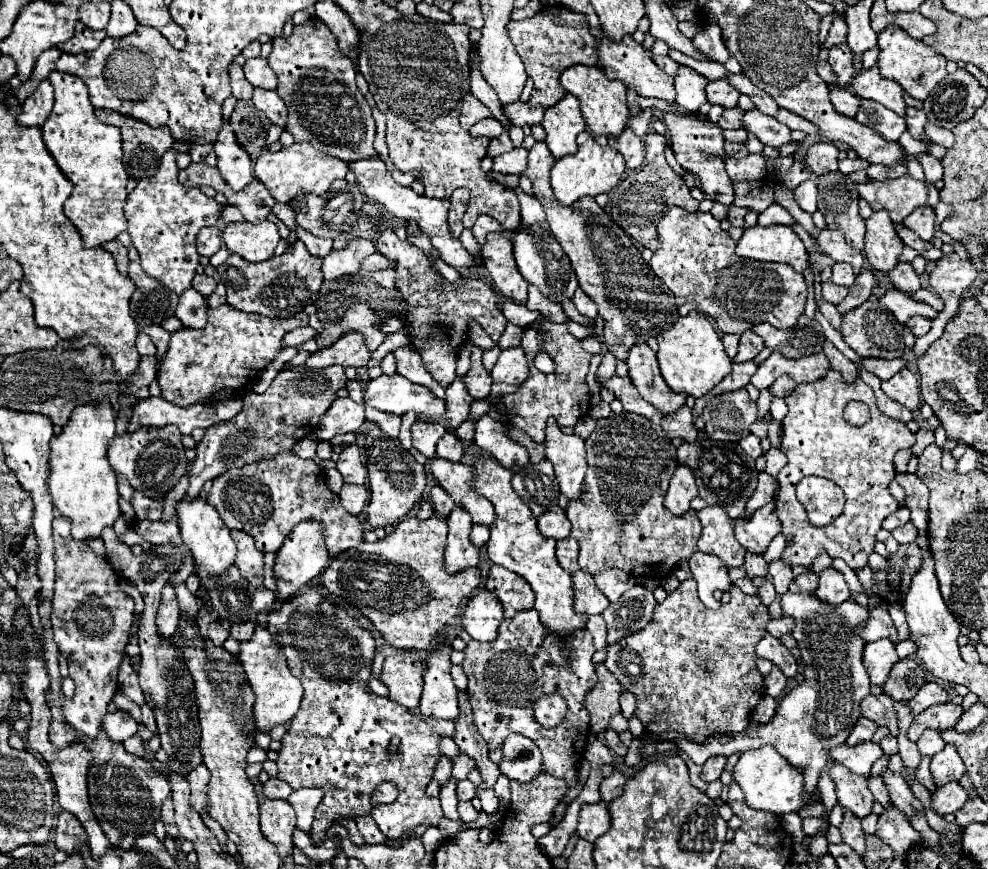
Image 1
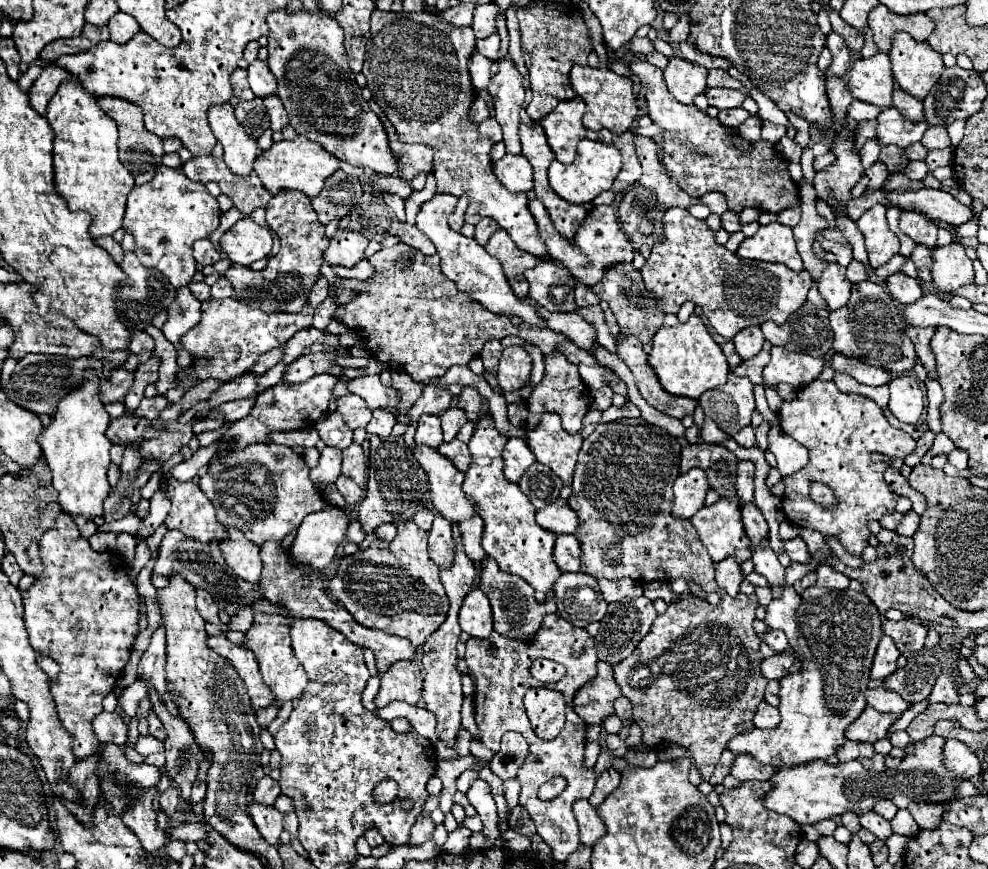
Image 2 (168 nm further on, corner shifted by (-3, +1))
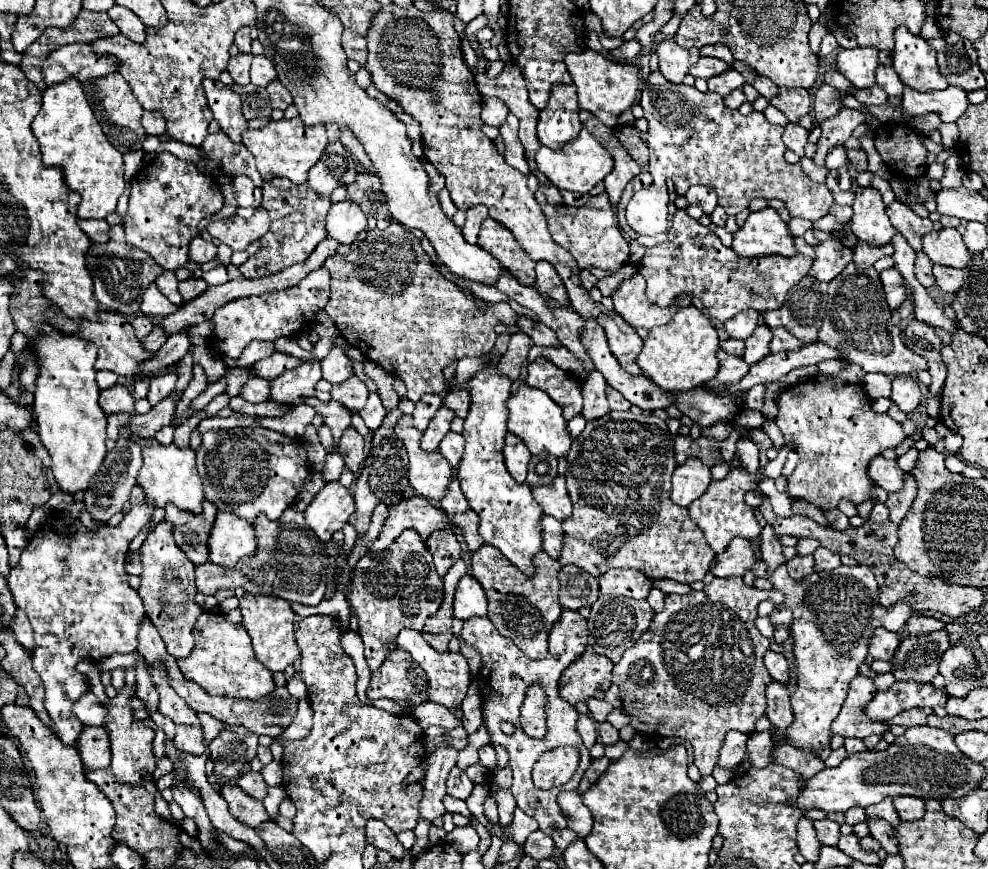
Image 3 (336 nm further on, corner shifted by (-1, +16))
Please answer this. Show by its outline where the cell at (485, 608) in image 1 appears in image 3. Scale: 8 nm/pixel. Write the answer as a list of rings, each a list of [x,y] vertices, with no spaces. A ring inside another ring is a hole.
[[[466,574],[460,578],[454,596],[454,616],[468,620],[472,616],[486,616],[486,594],[474,576]]]

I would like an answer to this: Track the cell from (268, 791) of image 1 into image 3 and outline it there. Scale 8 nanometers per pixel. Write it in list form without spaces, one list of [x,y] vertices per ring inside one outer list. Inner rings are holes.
[[[250,770],[250,772],[242,774],[242,776],[236,780],[236,784],[242,788],[244,794],[248,794],[248,796],[252,796],[252,798],[256,798],[256,800],[264,800],[266,794],[268,794],[268,786],[264,784],[264,778],[262,778],[260,772],[252,772],[252,770]]]

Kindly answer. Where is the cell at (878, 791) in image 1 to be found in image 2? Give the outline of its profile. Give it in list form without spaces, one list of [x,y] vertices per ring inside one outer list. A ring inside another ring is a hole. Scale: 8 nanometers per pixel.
[[[880,799],[876,805],[874,805],[874,811],[878,811],[882,817],[886,819],[892,819],[898,811],[898,807],[892,803],[892,799]]]

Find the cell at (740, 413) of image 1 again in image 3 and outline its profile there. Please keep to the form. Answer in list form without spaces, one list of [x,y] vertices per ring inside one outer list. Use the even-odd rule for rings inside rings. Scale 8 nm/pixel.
[[[718,348],[716,352],[718,360],[720,360],[720,372],[716,374],[716,378],[710,382],[712,386],[720,386],[720,384],[736,384],[736,380],[742,380],[748,372],[748,364],[732,354],[726,354],[722,348]]]

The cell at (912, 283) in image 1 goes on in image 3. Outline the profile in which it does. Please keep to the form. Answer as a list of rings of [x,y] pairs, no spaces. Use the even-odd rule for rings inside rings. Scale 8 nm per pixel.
[[[888,268],[880,274],[882,280],[882,288],[886,292],[886,302],[890,310],[896,310],[902,306],[904,302],[904,286],[902,286],[902,274],[896,268]]]

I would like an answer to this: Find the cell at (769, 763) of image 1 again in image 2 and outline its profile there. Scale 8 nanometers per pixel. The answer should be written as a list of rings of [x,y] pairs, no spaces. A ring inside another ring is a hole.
[[[930,735],[918,743],[914,743],[914,753],[904,757],[896,769],[888,769],[886,773],[874,773],[862,767],[860,761],[846,761],[828,765],[822,759],[804,763],[804,765],[778,765],[774,775],[770,777],[772,789],[762,797],[766,809],[792,817],[796,823],[816,823],[822,819],[832,819],[834,815],[842,815],[844,811],[862,813],[870,811],[874,803],[882,797],[894,799],[894,803],[904,809],[912,801],[926,803],[946,803],[954,793],[956,777],[952,777],[942,765],[942,747],[944,739],[938,735]]]

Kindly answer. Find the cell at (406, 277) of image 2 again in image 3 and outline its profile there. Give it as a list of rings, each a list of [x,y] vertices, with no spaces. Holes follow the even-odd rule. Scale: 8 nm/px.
[[[390,222],[386,230],[366,230],[364,240],[358,240],[348,254],[336,254],[326,260],[332,276],[332,294],[326,304],[326,314],[332,318],[340,334],[350,346],[356,346],[368,360],[382,366],[388,374],[400,378],[408,388],[408,400],[418,402],[422,394],[440,394],[446,390],[442,370],[464,356],[484,356],[496,342],[494,326],[504,322],[516,324],[516,312],[506,304],[492,304],[488,312],[480,312],[472,300],[450,280],[436,272],[432,260],[422,250],[420,240],[402,224]]]

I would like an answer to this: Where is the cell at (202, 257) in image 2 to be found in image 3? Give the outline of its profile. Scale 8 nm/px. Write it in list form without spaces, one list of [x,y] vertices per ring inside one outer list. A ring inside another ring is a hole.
[[[196,236],[192,242],[190,242],[190,252],[188,252],[190,260],[196,262],[196,264],[204,264],[204,262],[210,262],[216,258],[216,246],[212,242],[206,242],[204,238]]]

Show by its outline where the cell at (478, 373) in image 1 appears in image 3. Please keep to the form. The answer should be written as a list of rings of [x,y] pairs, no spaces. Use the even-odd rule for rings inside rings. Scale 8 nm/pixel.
[[[462,388],[462,390],[450,390],[446,392],[444,396],[444,402],[442,402],[446,408],[450,408],[456,416],[464,418],[468,414],[468,406],[470,406],[470,394]]]

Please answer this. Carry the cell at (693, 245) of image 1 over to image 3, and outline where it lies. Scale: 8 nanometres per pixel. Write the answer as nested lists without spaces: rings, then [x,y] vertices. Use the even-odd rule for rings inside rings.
[[[676,210],[666,242],[646,248],[646,256],[642,258],[638,272],[646,280],[646,296],[652,304],[666,308],[676,296],[692,294],[704,302],[712,318],[726,322],[748,308],[756,312],[780,308],[788,290],[808,274],[810,264],[812,258],[804,254],[796,254],[792,258],[762,256],[760,260],[740,260],[732,248],[726,248],[718,236],[710,234],[706,226],[690,218],[686,210]]]

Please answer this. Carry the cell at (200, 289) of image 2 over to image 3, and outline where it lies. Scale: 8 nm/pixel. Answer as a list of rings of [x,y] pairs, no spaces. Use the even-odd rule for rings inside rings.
[[[188,278],[188,280],[180,282],[178,292],[182,294],[182,302],[190,302],[190,300],[194,300],[196,296],[200,296],[206,288],[208,288],[208,284],[206,284],[204,280],[200,280],[200,278],[198,278],[198,280]]]

